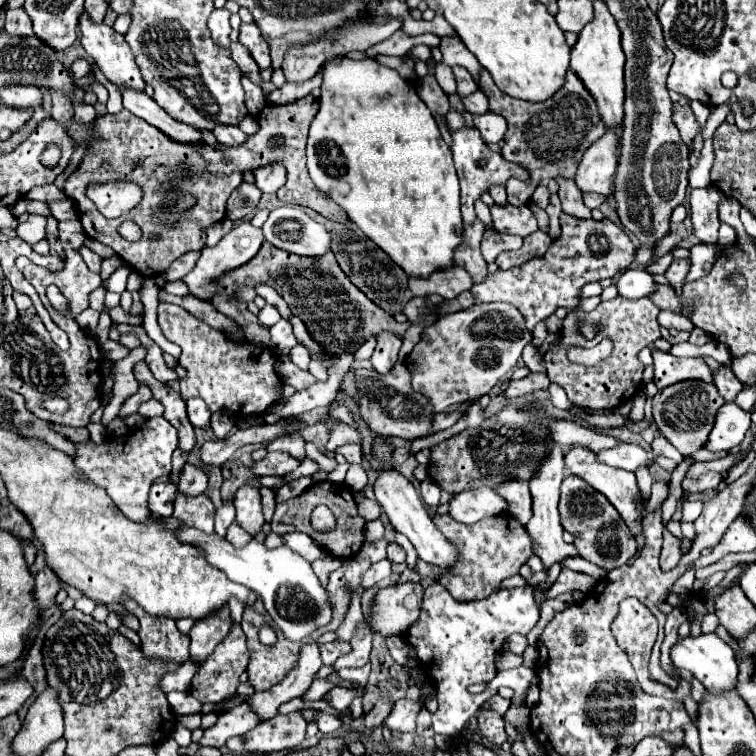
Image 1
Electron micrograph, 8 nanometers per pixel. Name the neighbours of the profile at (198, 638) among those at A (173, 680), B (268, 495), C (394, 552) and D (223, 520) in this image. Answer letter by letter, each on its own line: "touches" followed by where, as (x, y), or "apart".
A: touches (195, 661)
B: apart
C: apart
D: apart

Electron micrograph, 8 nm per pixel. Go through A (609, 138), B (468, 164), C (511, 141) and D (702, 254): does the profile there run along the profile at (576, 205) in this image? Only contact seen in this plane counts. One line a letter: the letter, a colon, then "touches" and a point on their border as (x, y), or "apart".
A: touches (578, 186)
B: apart
C: touches (564, 178)
D: apart

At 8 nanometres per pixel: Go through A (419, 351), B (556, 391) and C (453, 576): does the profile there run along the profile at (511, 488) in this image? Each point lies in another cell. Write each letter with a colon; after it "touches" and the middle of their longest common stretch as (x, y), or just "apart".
A: apart
B: apart
C: touches (516, 519)

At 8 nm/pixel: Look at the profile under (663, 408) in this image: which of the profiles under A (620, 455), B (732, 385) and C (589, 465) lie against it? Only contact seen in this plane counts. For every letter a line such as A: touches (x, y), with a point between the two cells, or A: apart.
A: apart
B: touches (719, 392)
C: apart

